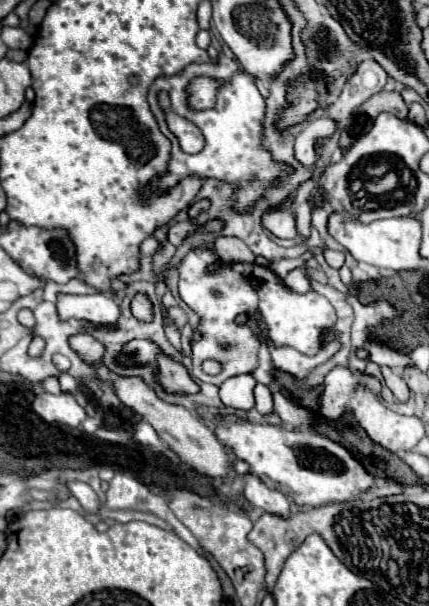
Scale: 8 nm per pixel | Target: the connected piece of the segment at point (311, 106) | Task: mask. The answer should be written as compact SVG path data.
M304 77L302 81L294 83L288 89L290 107L284 109L284 119L280 127L292 127L304 121L310 111L326 107L326 101L328 101L326 81L312 81L310 77Z

